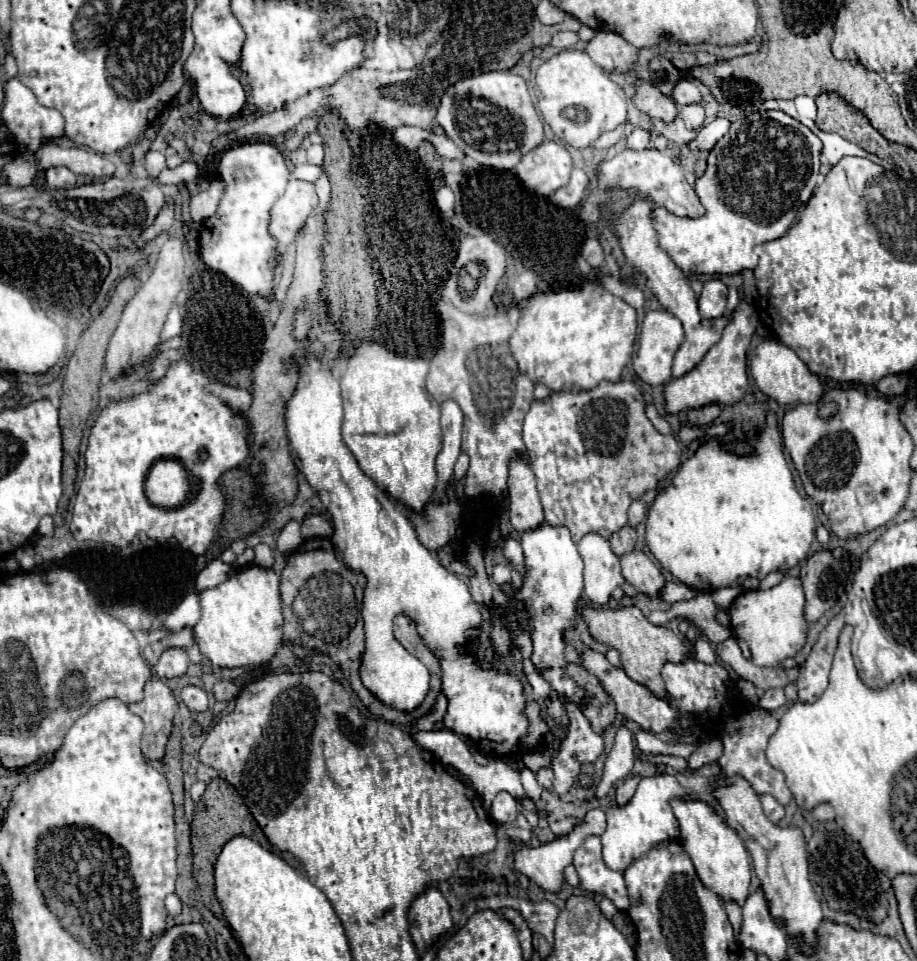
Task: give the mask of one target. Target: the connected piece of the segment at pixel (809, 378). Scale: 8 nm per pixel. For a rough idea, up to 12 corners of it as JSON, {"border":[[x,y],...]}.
{"border":[[784,344],[756,346],[750,372],[778,404],[816,402],[824,386]]}

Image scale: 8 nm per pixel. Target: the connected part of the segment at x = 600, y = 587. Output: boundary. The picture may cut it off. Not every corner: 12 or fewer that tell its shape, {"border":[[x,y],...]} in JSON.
{"border":[[588,534],[578,542],[584,558],[584,594],[606,606],[624,582],[608,540]]}

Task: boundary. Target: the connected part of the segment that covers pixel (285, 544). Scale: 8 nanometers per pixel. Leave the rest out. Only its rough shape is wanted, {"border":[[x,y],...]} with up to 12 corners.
{"border":[[288,522],[278,536],[278,550],[290,552],[302,542],[300,522]]}

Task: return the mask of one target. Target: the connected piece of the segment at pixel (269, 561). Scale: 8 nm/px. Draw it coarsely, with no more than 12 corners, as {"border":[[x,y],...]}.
{"border":[[258,544],[254,562],[262,568],[274,566],[270,546]]}

